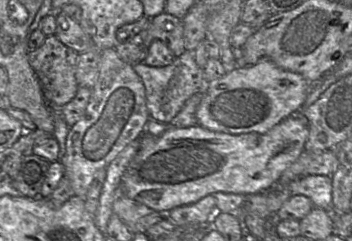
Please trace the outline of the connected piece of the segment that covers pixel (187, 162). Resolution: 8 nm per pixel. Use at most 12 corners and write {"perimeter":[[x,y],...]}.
{"perimeter":[[199,124],[140,137],[120,185],[164,214],[255,195],[304,151],[308,125]]}

